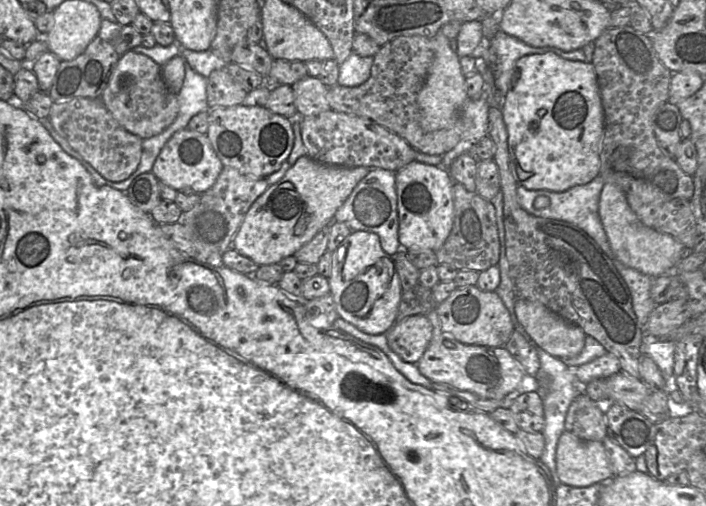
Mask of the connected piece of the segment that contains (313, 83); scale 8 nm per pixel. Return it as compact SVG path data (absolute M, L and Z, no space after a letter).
M308 75L293 84L292 88L294 92L294 103L297 112L303 117L317 115L331 109L327 99L327 93L329 88L325 86L318 77L311 77Z

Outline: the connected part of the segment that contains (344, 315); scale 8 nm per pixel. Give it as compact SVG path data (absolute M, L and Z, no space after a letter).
M352 231L351 234L344 239L344 241L332 254L332 268L328 280L330 286L330 294L335 301L336 310L339 316L345 321L357 327L359 330L368 334L386 334L397 321L398 307L402 295L401 284L394 262L394 256L390 256L384 252L381 247L379 236L377 234L368 231Z

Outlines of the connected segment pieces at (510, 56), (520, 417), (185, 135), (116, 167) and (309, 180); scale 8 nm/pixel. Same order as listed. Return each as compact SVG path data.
M498 30L490 39L483 36L472 57L486 62L492 71L496 88L504 97L512 84L512 74L517 60L523 56L546 52L553 52L570 61L585 61L582 49L567 52L555 47L532 47L501 30Z
M538 391L517 393L508 409L519 429L526 432L542 432L545 426L542 395Z
M184 128L174 133L167 141L151 172L159 181L176 191L191 189L197 194L203 194L214 185L223 167L206 134Z
M77 97L55 101L48 118L56 132L106 180L121 182L136 171L141 159L143 139L125 130L100 98Z
M308 156L300 157L279 181L255 200L236 232L230 248L234 248L257 265L275 264L285 257L293 256L322 228L334 222L337 210L344 204L356 185L373 169L376 168L337 167L319 163Z

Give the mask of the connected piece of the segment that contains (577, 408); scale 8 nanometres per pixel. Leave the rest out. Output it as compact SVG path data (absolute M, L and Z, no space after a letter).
M586 393L579 394L570 404L565 430L586 441L603 441L607 436L606 409Z

